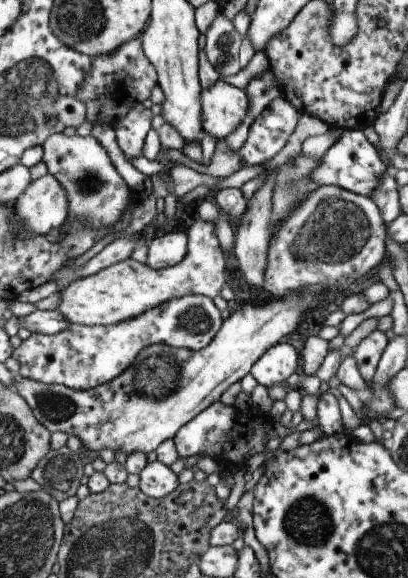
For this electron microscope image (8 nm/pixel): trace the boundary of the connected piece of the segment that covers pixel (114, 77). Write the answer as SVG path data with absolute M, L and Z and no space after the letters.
M140 34L129 38L115 51L90 57L90 68L84 80L78 85L75 97L85 106L85 120L90 124L116 126L136 103L150 96L150 90L157 85L157 76L152 63L141 47Z

